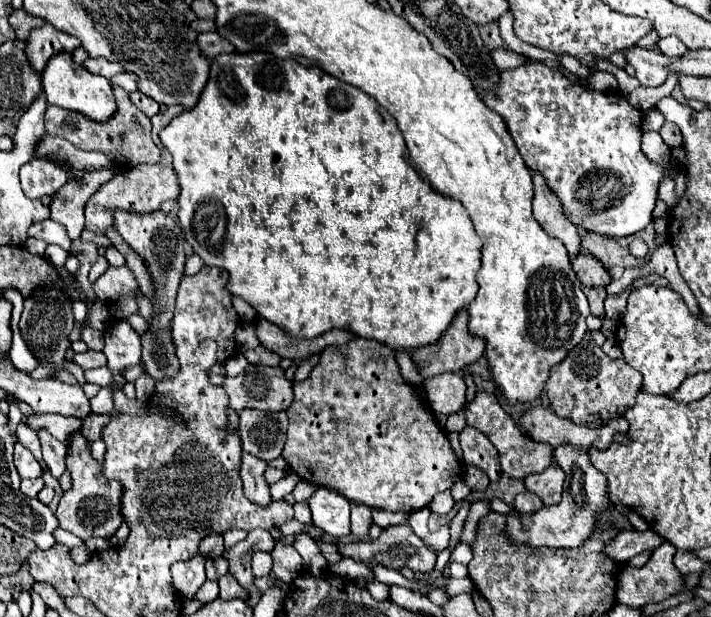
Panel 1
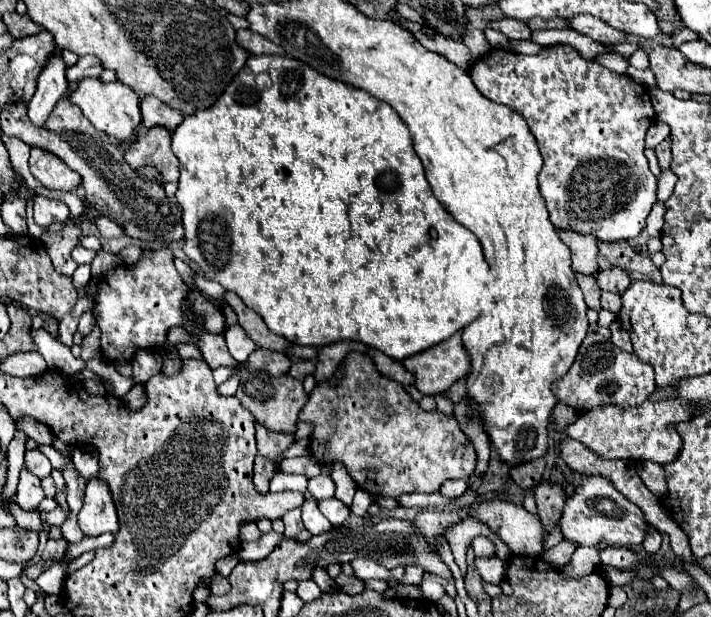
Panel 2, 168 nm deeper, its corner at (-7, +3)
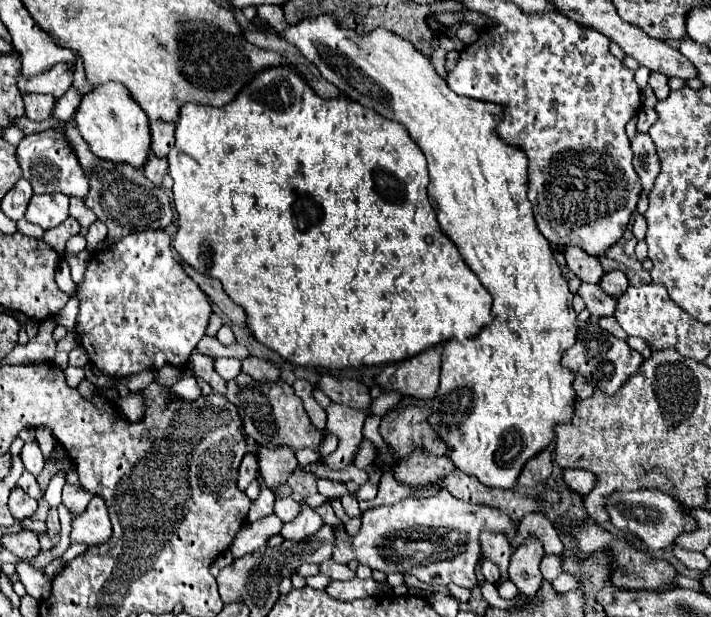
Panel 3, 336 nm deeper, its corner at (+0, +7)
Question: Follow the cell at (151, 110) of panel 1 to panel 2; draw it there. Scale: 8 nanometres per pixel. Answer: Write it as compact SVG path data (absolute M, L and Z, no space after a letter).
M143 98L141 100L141 110L143 110L143 126L145 128L167 128L169 132L173 132L179 122L183 120L183 114L179 114L177 110L171 110L169 106L163 106L163 102L159 102L157 98Z

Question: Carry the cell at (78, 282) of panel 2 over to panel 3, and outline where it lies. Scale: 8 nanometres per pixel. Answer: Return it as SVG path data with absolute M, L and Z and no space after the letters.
M60 262L60 266L58 266L58 270L56 270L56 284L70 296L72 292L74 292L74 282L72 282L72 278L70 278L70 266L68 266L68 262Z

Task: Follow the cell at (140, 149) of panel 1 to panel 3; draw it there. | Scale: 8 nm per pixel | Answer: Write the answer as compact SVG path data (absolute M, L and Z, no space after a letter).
M26 94L24 96L24 106L26 106L26 116L30 120L42 122L52 118L56 98L48 98L48 94Z

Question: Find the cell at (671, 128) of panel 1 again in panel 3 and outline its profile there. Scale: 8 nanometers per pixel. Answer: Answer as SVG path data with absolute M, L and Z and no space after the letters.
M636 134L634 140L630 140L634 150L634 170L640 176L644 192L652 190L652 184L660 172L660 160L654 150L654 142L648 134Z

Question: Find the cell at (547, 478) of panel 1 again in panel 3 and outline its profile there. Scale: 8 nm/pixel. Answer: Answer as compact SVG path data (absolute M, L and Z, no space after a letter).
M528 536L512 554L508 576L524 596L534 596L540 588L540 560L544 558L544 546L536 536Z

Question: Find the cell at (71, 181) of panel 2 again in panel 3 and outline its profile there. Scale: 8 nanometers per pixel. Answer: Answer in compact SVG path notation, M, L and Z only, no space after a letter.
M48 130L24 136L18 144L16 156L22 166L24 178L32 184L36 194L62 192L66 196L78 196L78 198L84 198L88 194L88 178L84 176L74 152L68 148L60 130Z

